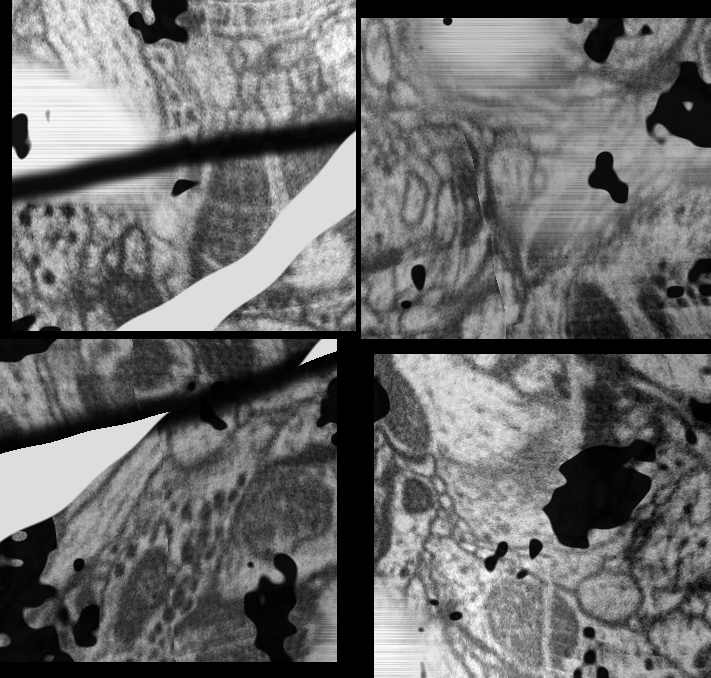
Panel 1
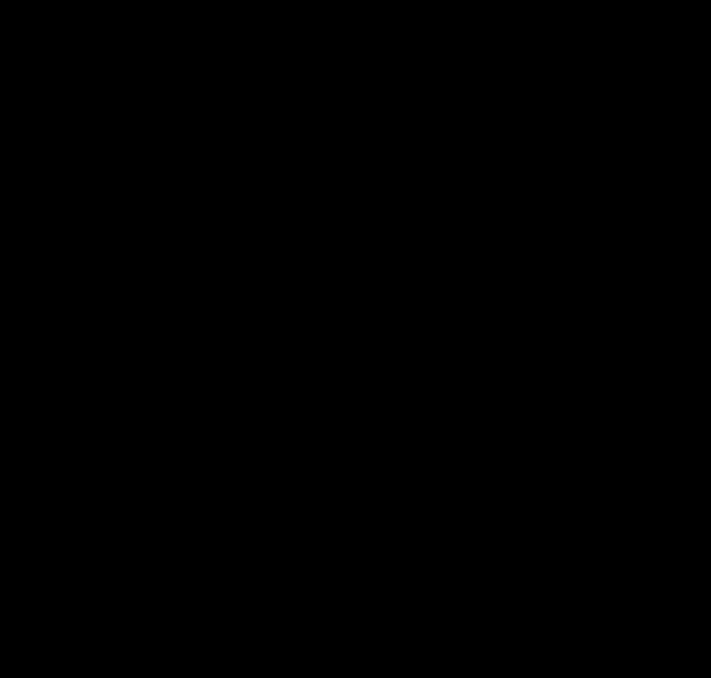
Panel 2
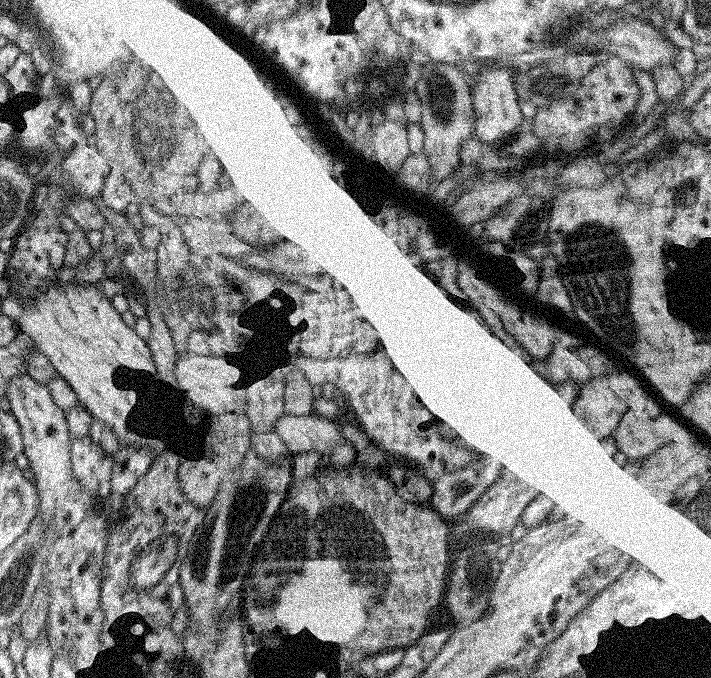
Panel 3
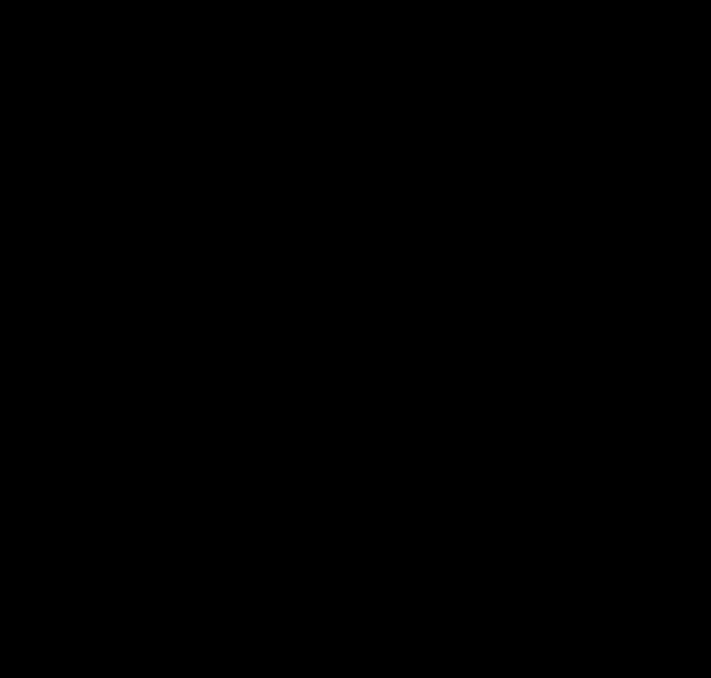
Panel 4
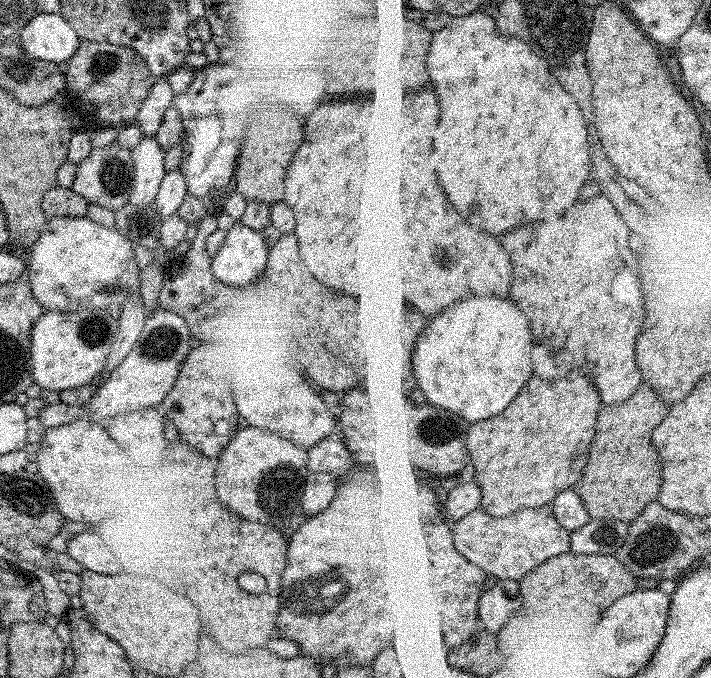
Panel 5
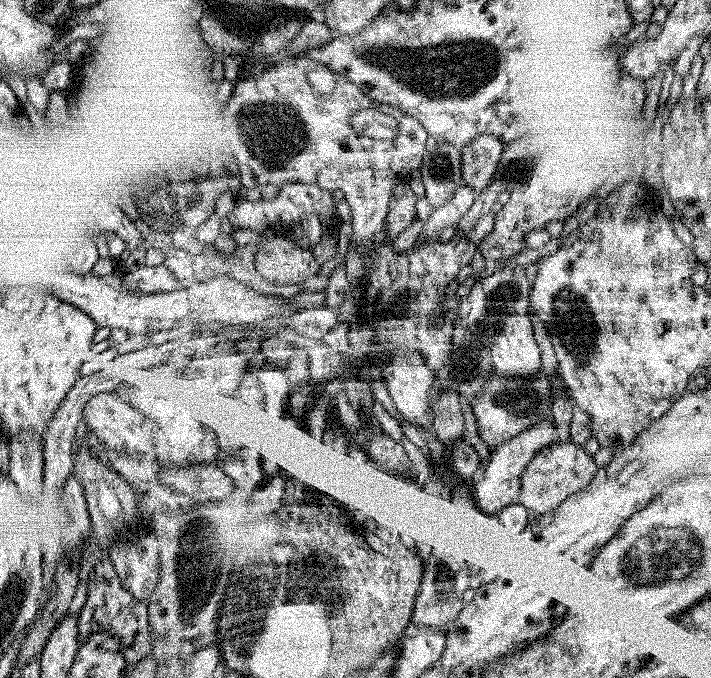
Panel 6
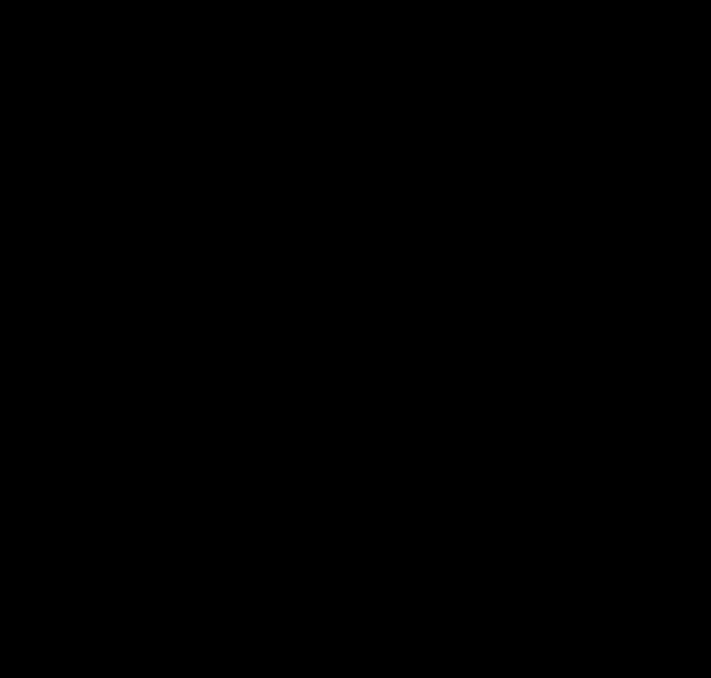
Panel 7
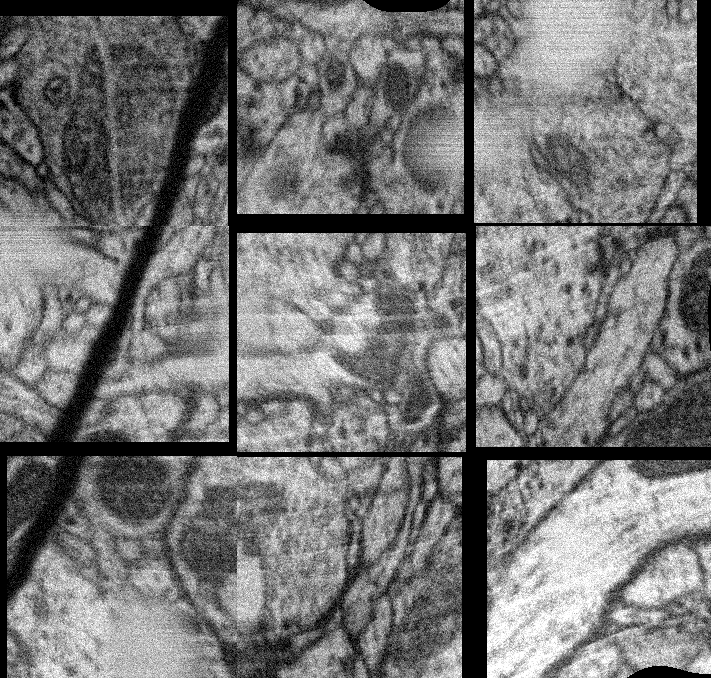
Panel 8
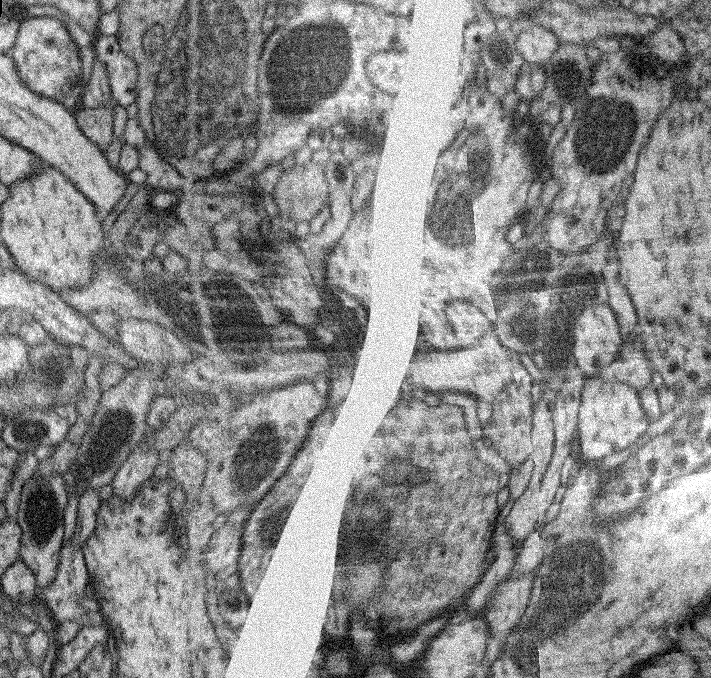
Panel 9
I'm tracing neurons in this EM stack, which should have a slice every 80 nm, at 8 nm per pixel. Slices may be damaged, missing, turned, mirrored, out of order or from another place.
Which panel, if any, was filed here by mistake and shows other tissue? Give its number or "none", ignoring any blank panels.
5

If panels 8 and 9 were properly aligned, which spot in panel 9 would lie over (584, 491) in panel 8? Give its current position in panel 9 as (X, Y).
(707, 475)

